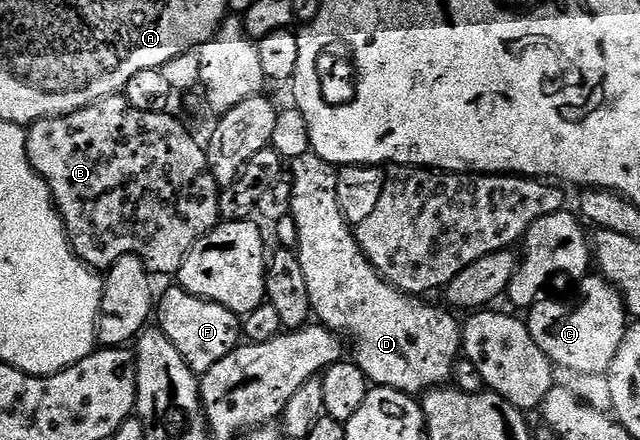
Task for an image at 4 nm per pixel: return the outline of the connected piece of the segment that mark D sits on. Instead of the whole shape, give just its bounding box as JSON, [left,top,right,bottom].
[289,151,463,394]

